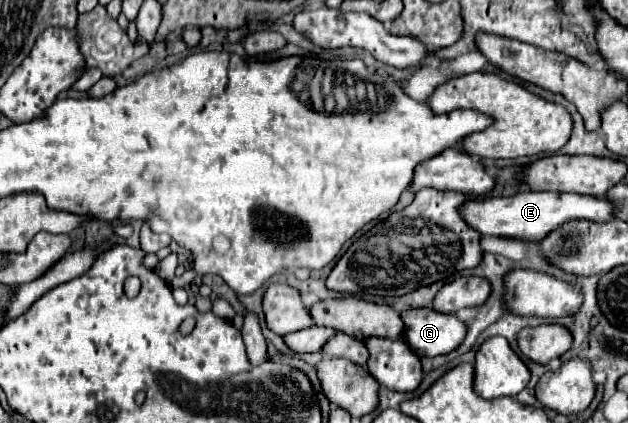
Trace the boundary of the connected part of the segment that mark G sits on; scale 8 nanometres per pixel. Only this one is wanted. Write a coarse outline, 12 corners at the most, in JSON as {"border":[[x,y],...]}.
{"border":[[433,308],[401,312],[403,340],[419,356],[455,350],[465,324]]}

